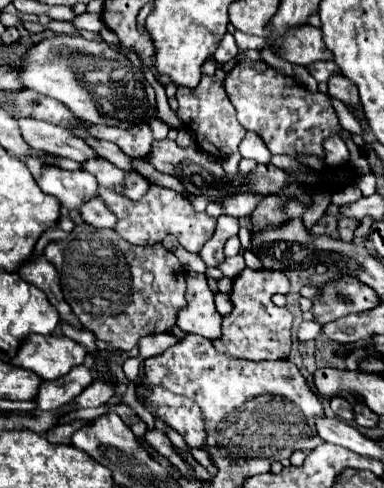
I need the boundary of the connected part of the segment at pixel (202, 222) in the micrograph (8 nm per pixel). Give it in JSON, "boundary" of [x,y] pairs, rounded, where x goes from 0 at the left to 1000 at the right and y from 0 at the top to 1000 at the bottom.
{"boundary":[[[255,385],[255,402],[271,410],[276,426],[307,447],[297,471],[328,488],[339,500],[359,500],[359,504],[396,504],[427,492],[427,484],[453,484],[490,516],[516,520],[526,500],[536,500],[552,480],[557,480],[557,463],[563,463],[563,447],[542,443],[536,434],[510,434],[500,426],[500,418],[464,398],[464,418],[453,414],[453,402],[443,389],[432,385],[391,385],[370,410],[359,414],[339,414],[333,406],[318,406],[318,398],[302,398],[297,389],[276,389],[276,385]]]}

